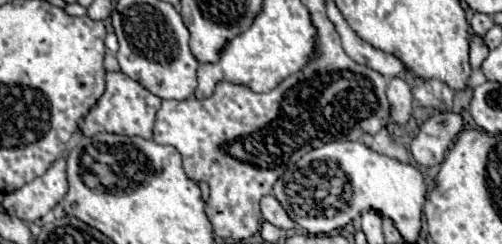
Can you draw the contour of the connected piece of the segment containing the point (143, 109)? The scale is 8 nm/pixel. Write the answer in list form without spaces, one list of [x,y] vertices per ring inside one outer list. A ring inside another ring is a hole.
[[[108,73],[106,75],[106,91],[100,97],[98,105],[84,117],[82,133],[86,137],[96,135],[100,131],[120,133],[120,135],[138,135],[144,139],[152,139],[156,111],[160,109],[160,97],[144,89],[138,81],[130,79],[126,73]]]

